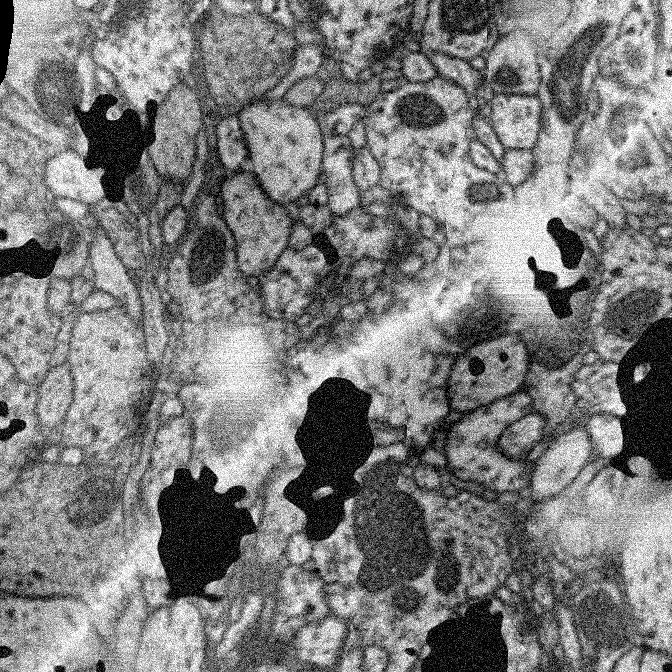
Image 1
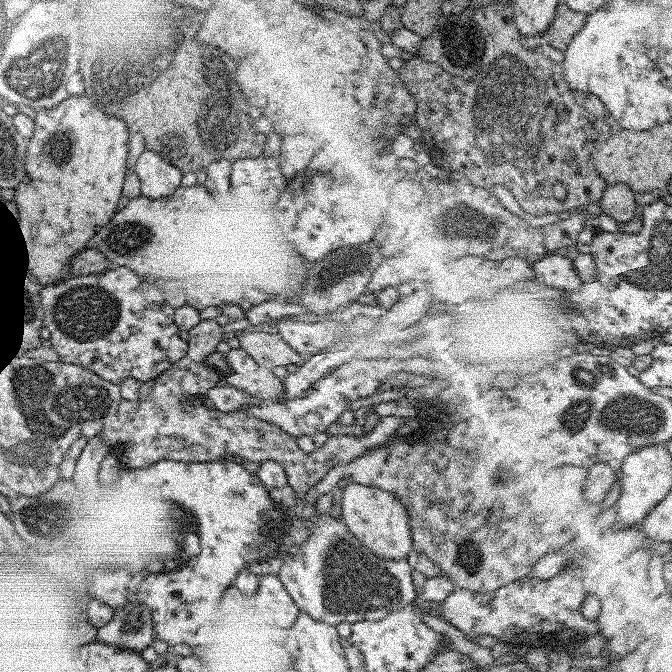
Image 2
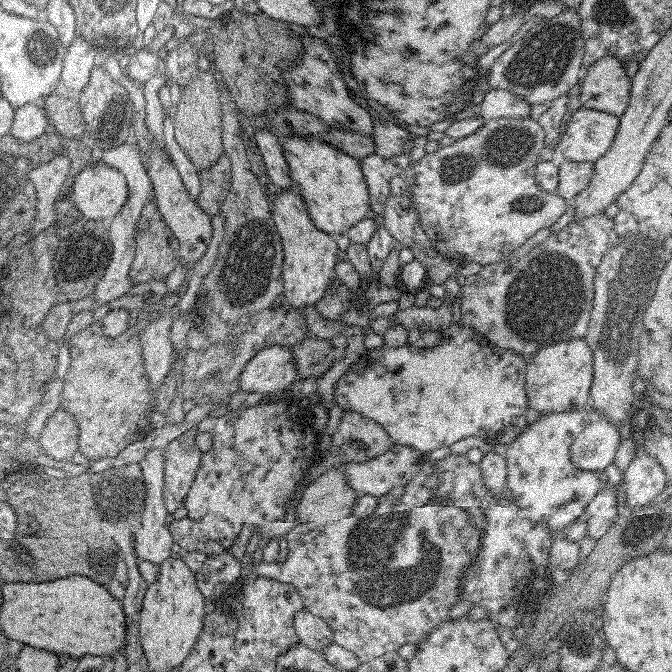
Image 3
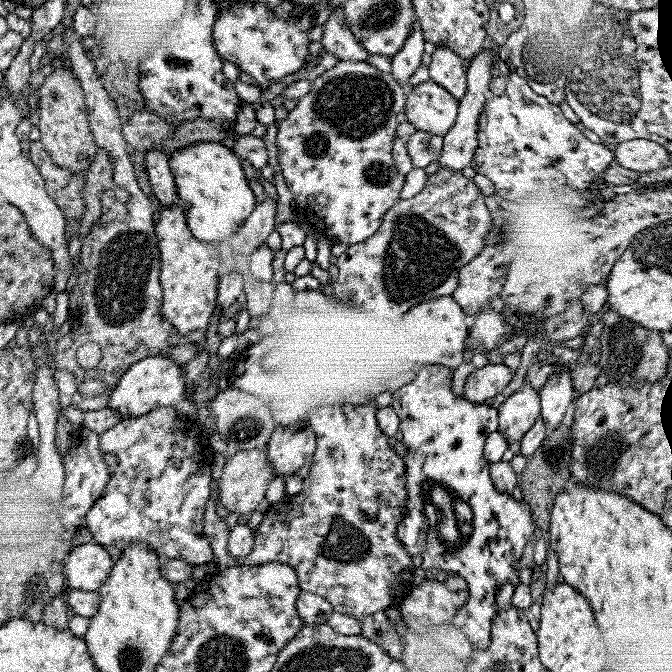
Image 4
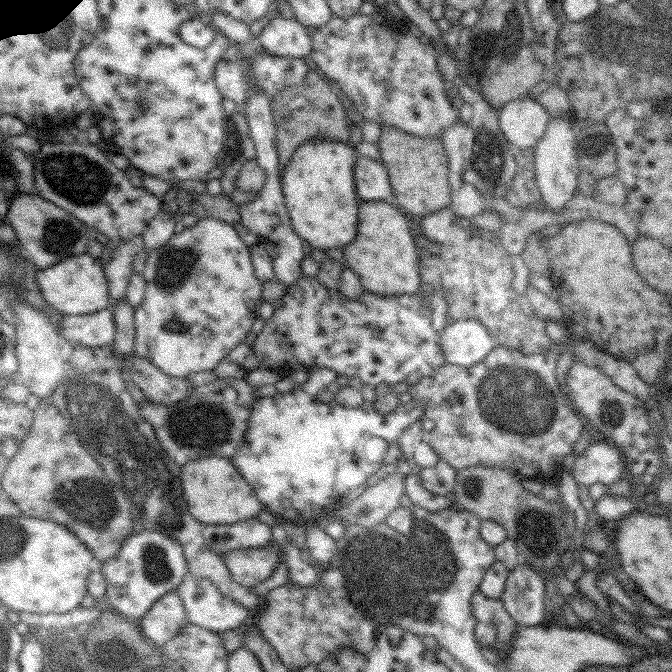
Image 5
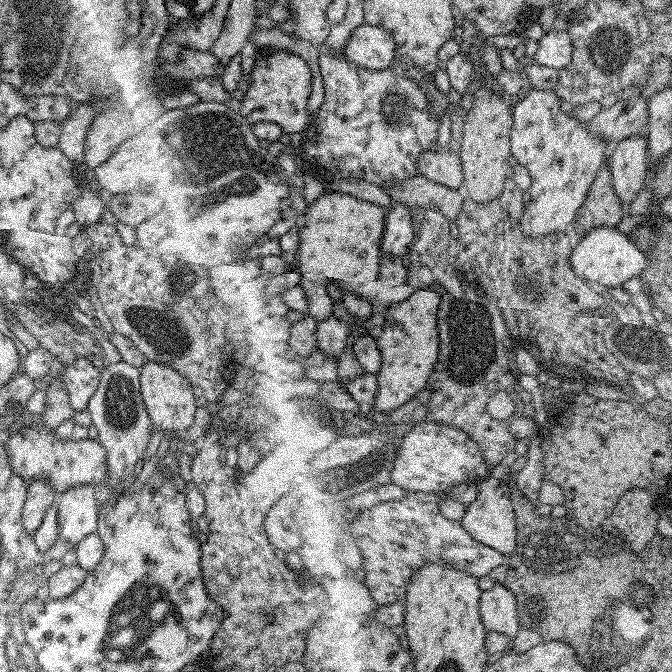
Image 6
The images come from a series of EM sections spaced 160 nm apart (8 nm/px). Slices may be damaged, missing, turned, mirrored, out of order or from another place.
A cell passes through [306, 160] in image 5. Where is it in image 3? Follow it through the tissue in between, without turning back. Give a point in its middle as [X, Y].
[329, 182]

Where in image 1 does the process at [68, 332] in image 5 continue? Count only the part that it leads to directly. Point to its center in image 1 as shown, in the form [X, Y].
[516, 165]

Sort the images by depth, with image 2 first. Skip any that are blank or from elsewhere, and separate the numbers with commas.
2, 6, 4, 3, 1, 5

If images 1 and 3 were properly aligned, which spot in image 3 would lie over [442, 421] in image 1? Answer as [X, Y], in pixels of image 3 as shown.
[520, 413]

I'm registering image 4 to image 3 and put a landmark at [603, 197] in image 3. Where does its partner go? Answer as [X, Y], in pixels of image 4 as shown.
[458, 167]

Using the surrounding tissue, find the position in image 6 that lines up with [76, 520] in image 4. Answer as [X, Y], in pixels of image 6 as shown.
[501, 557]

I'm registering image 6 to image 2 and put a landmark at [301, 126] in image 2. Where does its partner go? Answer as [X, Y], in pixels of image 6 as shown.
[542, 481]

